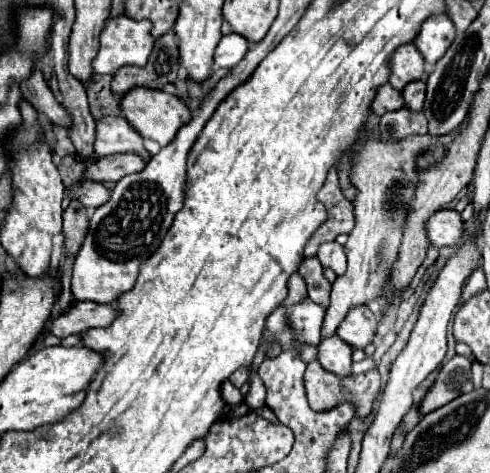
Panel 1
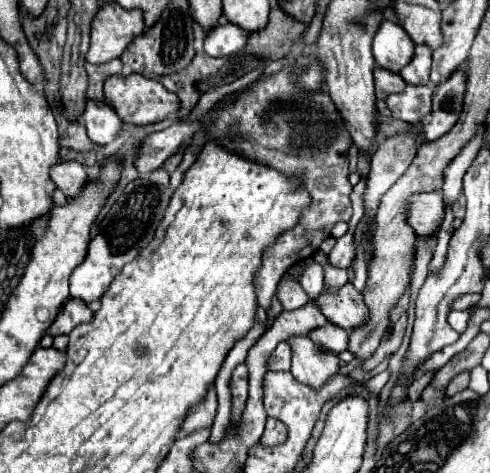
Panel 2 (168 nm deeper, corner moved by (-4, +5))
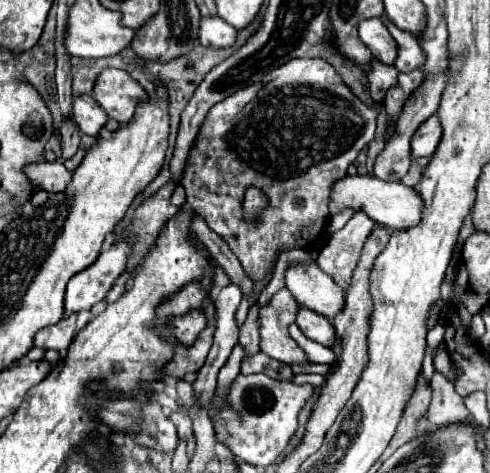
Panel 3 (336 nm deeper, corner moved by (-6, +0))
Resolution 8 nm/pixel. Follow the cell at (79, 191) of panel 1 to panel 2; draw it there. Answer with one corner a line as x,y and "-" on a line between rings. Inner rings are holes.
60,161
52,165
50,179
66,197
74,197
80,193
84,181
88,181
88,173
86,167
76,161

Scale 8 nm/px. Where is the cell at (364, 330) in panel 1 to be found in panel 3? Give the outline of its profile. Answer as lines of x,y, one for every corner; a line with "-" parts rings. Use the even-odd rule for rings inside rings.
312,260
294,264
286,270
286,288
300,306
330,320
342,312
346,302
346,290
342,290

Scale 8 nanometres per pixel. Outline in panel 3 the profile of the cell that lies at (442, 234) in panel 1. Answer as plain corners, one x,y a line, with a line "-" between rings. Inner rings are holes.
346,176
342,178
342,182
334,184
330,198
330,214
338,214
346,208
352,208
354,212
364,210
372,220
392,230
406,230
422,220
424,202
416,188
410,188
402,182
382,182
374,176

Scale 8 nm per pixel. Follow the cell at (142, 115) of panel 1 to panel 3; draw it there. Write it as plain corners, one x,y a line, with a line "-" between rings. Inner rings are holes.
104,70
94,86
94,98
110,118
126,124
134,118
136,106
148,100
148,94
130,74
122,70

